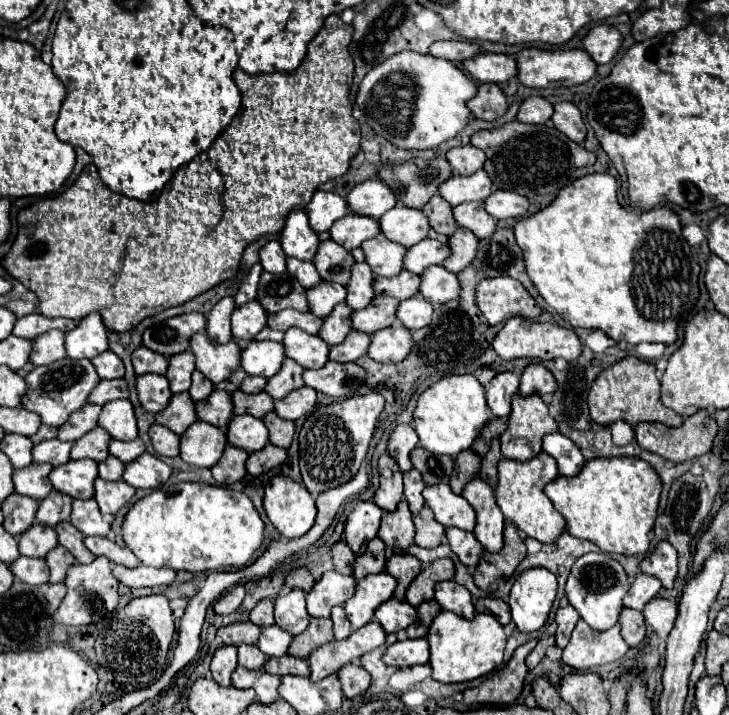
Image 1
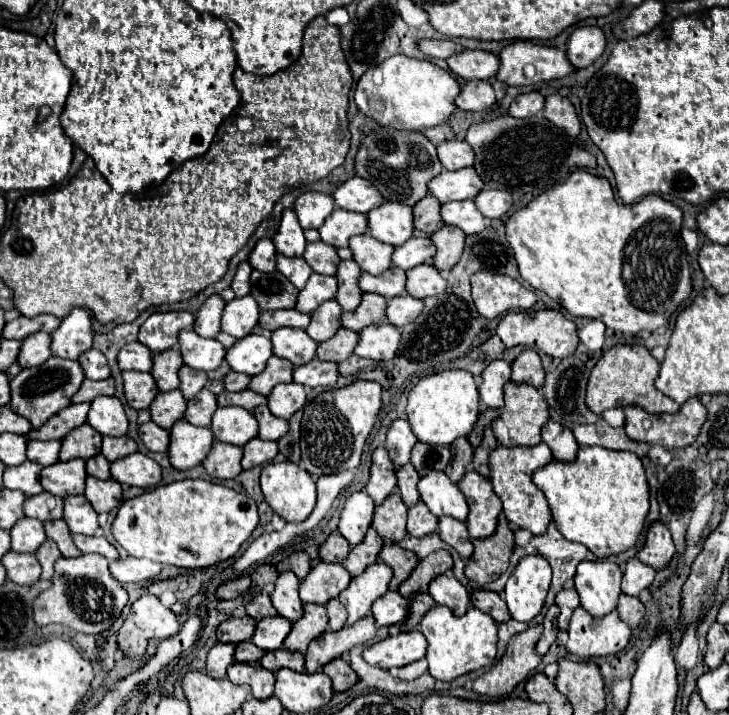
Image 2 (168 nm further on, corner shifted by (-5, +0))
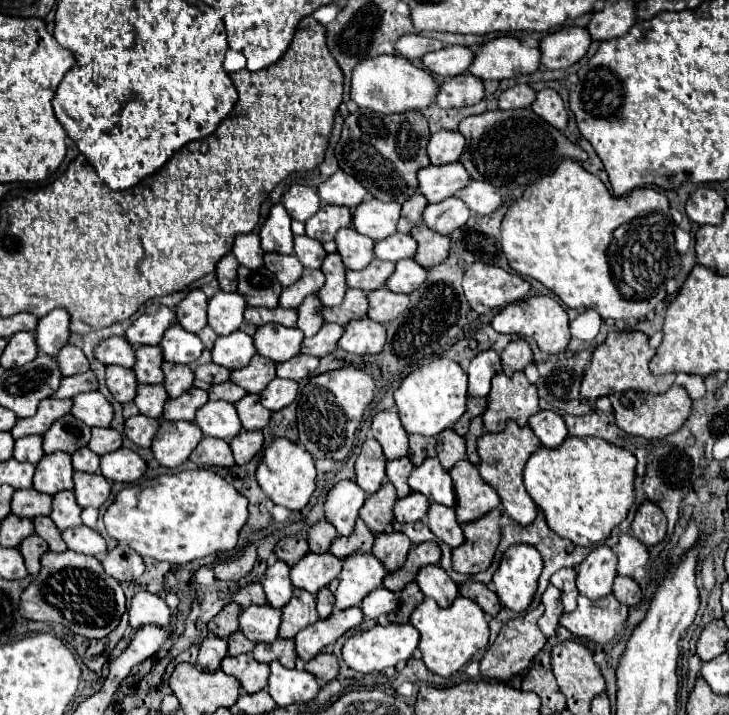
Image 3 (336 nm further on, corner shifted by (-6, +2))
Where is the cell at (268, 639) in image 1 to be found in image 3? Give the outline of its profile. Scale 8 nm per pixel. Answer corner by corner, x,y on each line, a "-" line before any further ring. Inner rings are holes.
264,604
264,606
248,606
240,614
240,630
252,642
274,642
280,626
280,610

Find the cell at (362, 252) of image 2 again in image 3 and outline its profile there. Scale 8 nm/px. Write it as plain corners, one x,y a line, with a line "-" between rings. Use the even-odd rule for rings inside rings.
342,228
334,236
336,252
342,256
342,262
348,270
362,270
366,262
374,258
370,254
370,246
374,246
374,240
358,234
354,228

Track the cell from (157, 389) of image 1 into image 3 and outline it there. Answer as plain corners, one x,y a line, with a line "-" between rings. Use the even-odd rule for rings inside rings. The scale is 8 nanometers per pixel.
106,366
106,386
118,402
130,402
134,400
134,390
138,382
134,382
134,374
130,374
128,368

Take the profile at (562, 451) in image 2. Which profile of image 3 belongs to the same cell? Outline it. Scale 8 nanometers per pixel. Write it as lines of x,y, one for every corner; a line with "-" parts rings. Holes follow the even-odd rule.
538,410
536,414
532,414
528,418
528,426
534,430
534,434
540,438
542,446
546,446
546,448
560,446
568,436
564,418
552,410

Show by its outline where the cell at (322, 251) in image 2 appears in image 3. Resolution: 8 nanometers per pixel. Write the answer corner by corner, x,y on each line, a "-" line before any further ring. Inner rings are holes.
294,236
294,254
304,268
318,268
326,256
320,242
314,242
308,236

